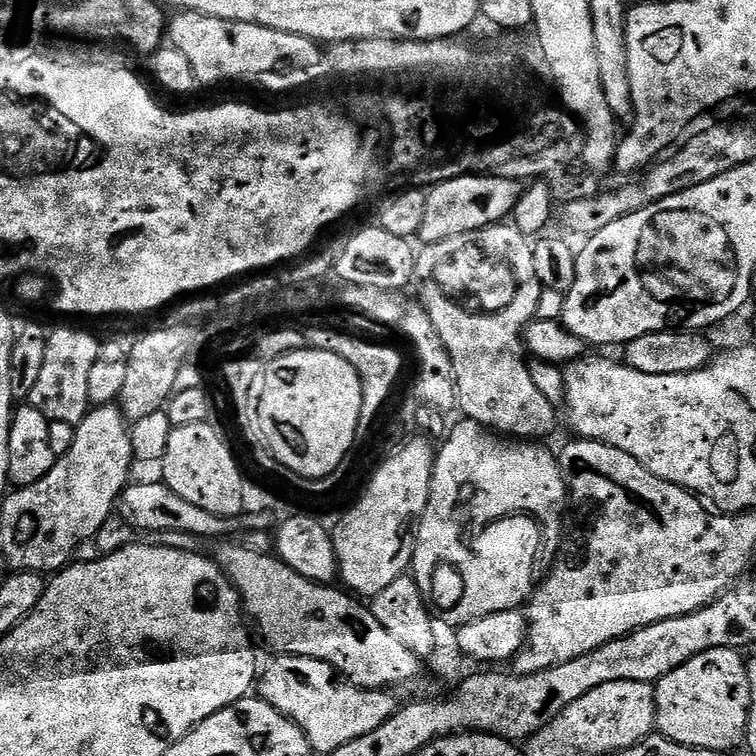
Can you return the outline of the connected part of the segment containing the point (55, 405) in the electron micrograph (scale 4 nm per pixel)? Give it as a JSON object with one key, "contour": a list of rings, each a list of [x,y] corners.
{"contour":[[[56,328],[48,332],[43,367],[26,403],[40,411],[49,424],[66,422],[75,426],[88,416],[90,370],[98,359],[101,343],[101,337],[84,328]]]}

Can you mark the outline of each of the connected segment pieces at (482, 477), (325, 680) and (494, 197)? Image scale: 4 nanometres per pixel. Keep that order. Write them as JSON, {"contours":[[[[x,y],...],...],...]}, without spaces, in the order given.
{"contours":[[[[467,418],[461,419],[461,424],[454,423],[451,425],[450,431],[444,436],[441,448],[438,448],[436,452],[436,464],[432,468],[432,485],[430,486],[430,498],[428,499],[428,505],[426,510],[420,516],[420,519],[414,529],[414,547],[412,549],[412,563],[410,565],[411,575],[414,577],[417,584],[417,588],[420,591],[421,598],[424,600],[425,606],[433,617],[441,624],[452,624],[451,626],[459,626],[465,624],[466,622],[474,622],[478,618],[486,618],[486,614],[494,614],[495,612],[501,612],[502,610],[510,610],[511,608],[519,609],[521,605],[525,603],[531,597],[534,589],[538,584],[538,576],[536,580],[536,564],[541,570],[547,569],[549,565],[557,559],[558,553],[561,551],[560,548],[560,519],[563,518],[564,512],[566,516],[566,501],[569,499],[568,488],[564,484],[564,479],[560,473],[560,466],[555,455],[552,456],[543,447],[545,446],[540,442],[521,442],[516,438],[505,438],[503,435],[497,434],[487,428],[483,428],[478,422],[469,420]]],[[[277,655],[268,664],[268,669],[258,676],[258,696],[265,700],[278,714],[294,722],[312,744],[313,753],[330,754],[370,730],[378,730],[396,713],[397,693],[382,688],[359,688],[341,678],[335,668],[321,660],[311,660],[305,656]]],[[[493,174],[463,176],[450,182],[431,185],[427,189],[426,214],[422,217],[418,240],[424,246],[440,246],[455,241],[462,234],[491,228],[511,217],[512,208],[518,202],[521,191],[521,185],[517,181],[498,178]]]]}

